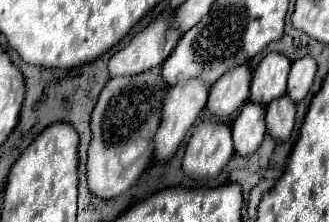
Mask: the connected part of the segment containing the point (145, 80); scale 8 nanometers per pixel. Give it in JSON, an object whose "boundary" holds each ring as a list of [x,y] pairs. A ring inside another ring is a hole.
{"boundary":[[[150,69],[144,71],[140,75],[132,75],[132,77],[112,77],[106,87],[102,89],[98,103],[92,111],[92,141],[90,141],[90,149],[88,149],[88,185],[90,191],[96,197],[102,199],[110,199],[116,197],[120,193],[126,193],[134,181],[142,175],[142,171],[150,165],[152,155],[154,155],[154,133],[160,125],[160,117],[162,117],[162,101],[166,97],[168,85],[164,85],[164,79],[160,75],[160,69]]]}

